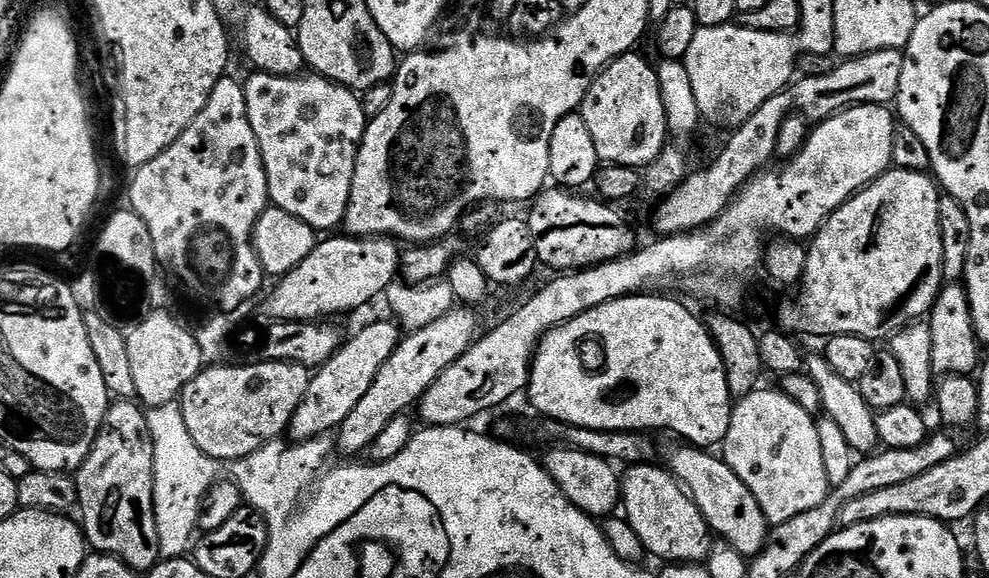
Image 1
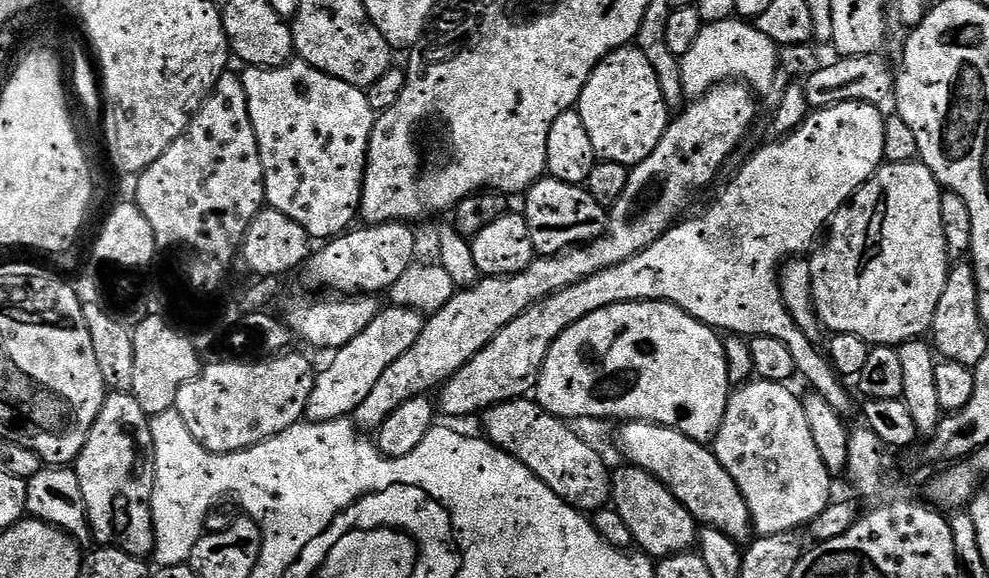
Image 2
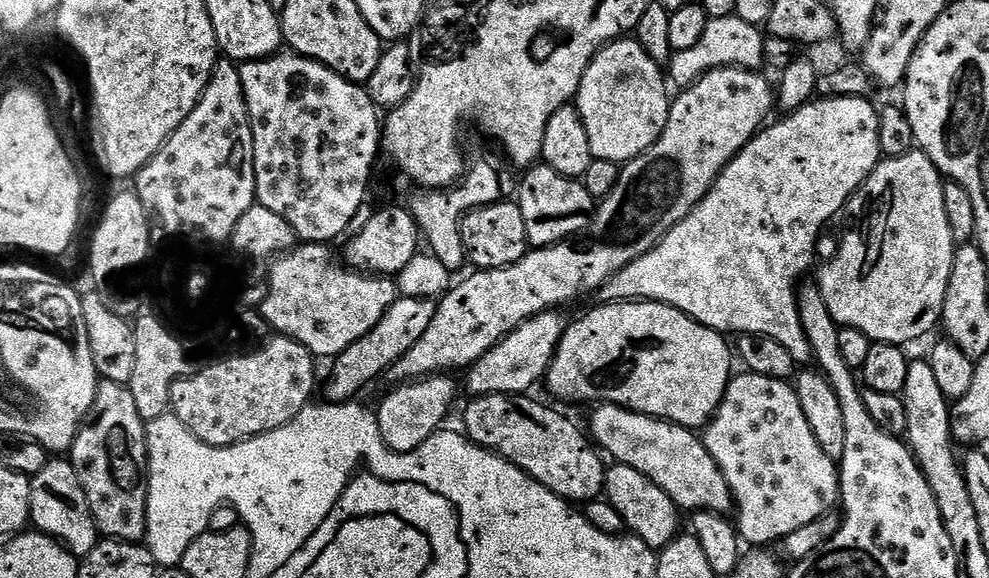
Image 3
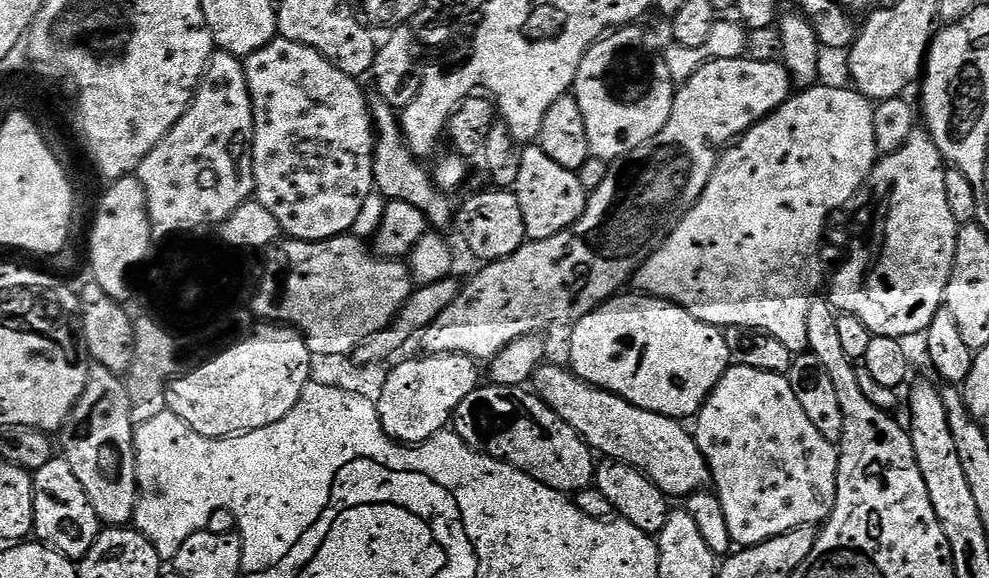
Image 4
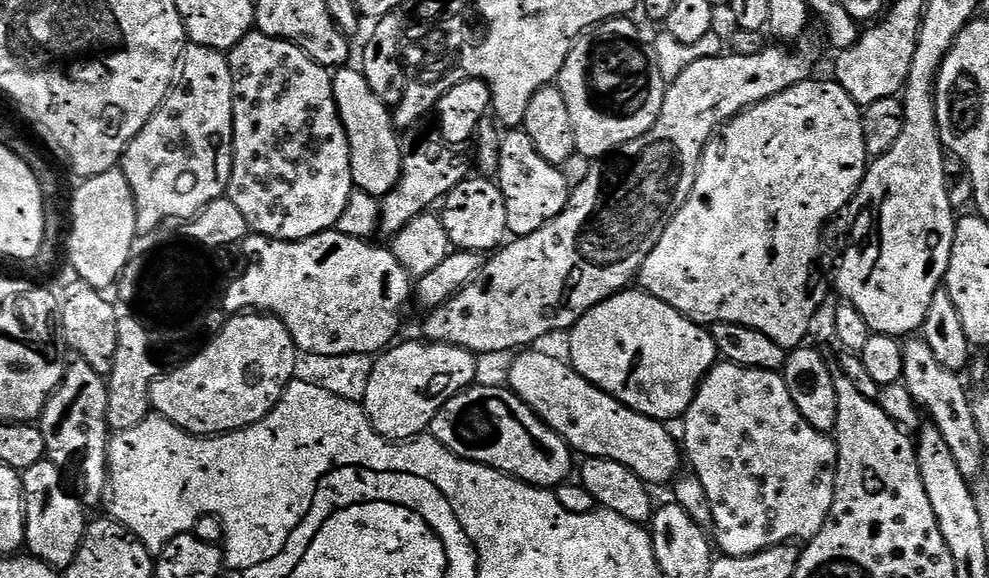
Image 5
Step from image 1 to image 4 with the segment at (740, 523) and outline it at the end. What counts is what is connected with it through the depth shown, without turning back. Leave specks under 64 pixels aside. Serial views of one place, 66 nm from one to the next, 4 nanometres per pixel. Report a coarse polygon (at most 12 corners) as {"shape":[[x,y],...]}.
{"shape":[[541,363],[531,391],[669,498],[709,487],[681,421]]}

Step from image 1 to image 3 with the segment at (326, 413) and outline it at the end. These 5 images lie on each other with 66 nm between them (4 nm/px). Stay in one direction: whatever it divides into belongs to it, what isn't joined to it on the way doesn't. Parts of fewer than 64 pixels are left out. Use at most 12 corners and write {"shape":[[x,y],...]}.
{"shape":[[397,298],[335,357],[327,399],[351,401],[434,322],[435,299]]}

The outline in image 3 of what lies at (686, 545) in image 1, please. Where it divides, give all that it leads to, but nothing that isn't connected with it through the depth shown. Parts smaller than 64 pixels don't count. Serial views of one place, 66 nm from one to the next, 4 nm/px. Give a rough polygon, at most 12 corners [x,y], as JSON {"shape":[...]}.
{"shape":[[613,463],[603,495],[652,549],[681,535],[681,509],[634,466]]}

